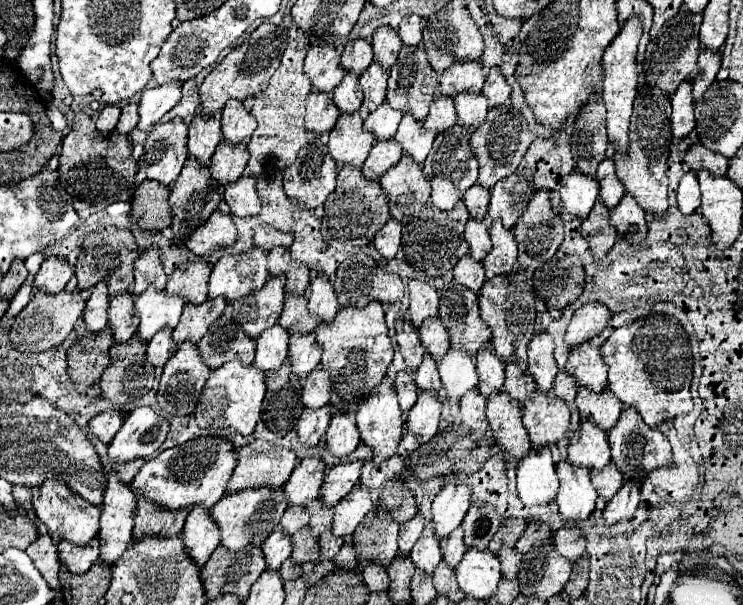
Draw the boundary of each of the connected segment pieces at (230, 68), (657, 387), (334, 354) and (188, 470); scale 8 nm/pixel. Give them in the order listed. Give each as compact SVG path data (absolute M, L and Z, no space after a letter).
M271 22L261 24L241 46L233 48L235 52L229 52L221 64L217 64L209 76L205 78L205 82L201 84L199 92L201 92L201 110L207 116L219 116L221 108L225 106L227 100L235 98L235 100L247 100L249 96L255 98L259 94L265 92L265 88L269 86L269 78L273 76L273 72L279 68L281 56L287 48L287 28L275 26Z
M649 314L631 324L617 328L601 346L603 358L609 364L607 388L629 406L635 406L645 424L659 426L693 410L689 392L693 378L693 354L689 336L677 318L667 314Z
M369 302L365 308L343 308L337 312L333 322L319 324L317 342L323 348L323 366L331 374L331 406L337 408L339 414L355 414L359 404L369 396L371 388L383 380L387 366L393 360L393 344L389 338L389 330L383 318L383 304Z
M203 436L181 446L173 446L159 456L145 462L131 482L137 496L147 496L153 502L161 502L165 508L181 510L195 504L213 508L227 490L227 482L235 470L235 448L227 438Z

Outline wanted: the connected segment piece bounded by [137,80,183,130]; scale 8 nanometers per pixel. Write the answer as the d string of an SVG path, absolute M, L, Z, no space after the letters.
M173 80L173 82L161 84L159 88L143 90L143 96L139 102L137 128L149 130L151 126L155 126L181 100L181 88L183 88L183 82Z

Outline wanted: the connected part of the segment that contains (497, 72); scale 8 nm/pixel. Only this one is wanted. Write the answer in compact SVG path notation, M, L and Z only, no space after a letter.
M491 68L489 76L485 80L483 86L483 94L489 98L489 106L499 106L499 104L507 104L509 102L509 94L511 94L511 86L507 84L501 68Z

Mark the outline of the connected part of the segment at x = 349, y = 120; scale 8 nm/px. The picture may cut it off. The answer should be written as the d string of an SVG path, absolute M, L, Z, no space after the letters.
M341 112L335 128L329 134L327 146L337 162L337 168L341 168L345 164L361 166L367 160L373 142L375 136L371 136L371 132L363 132L361 112Z

